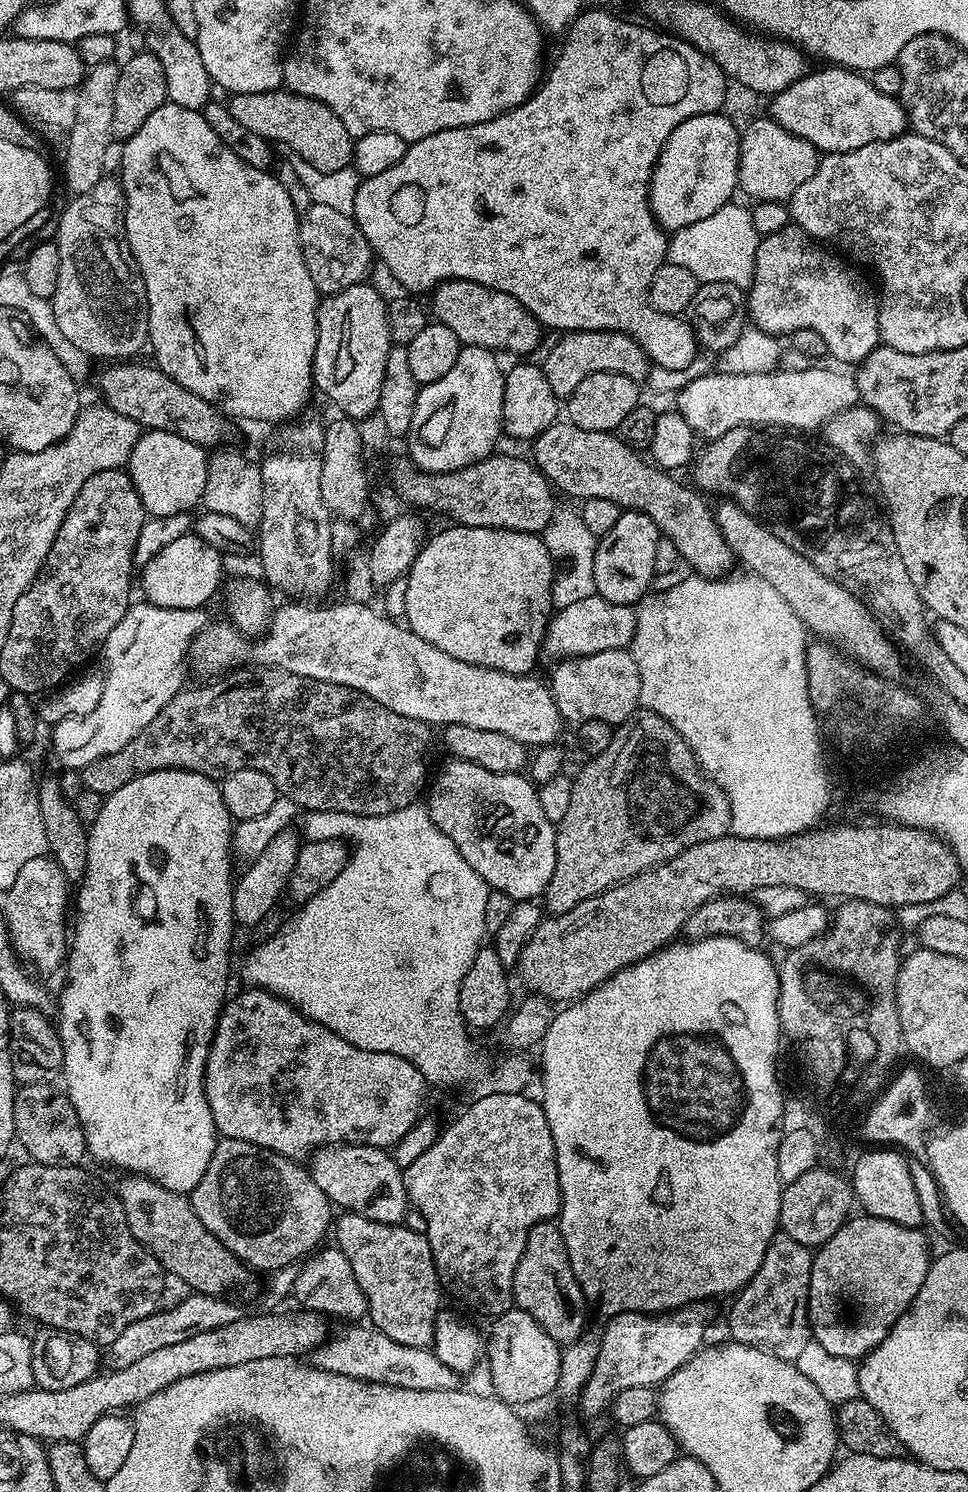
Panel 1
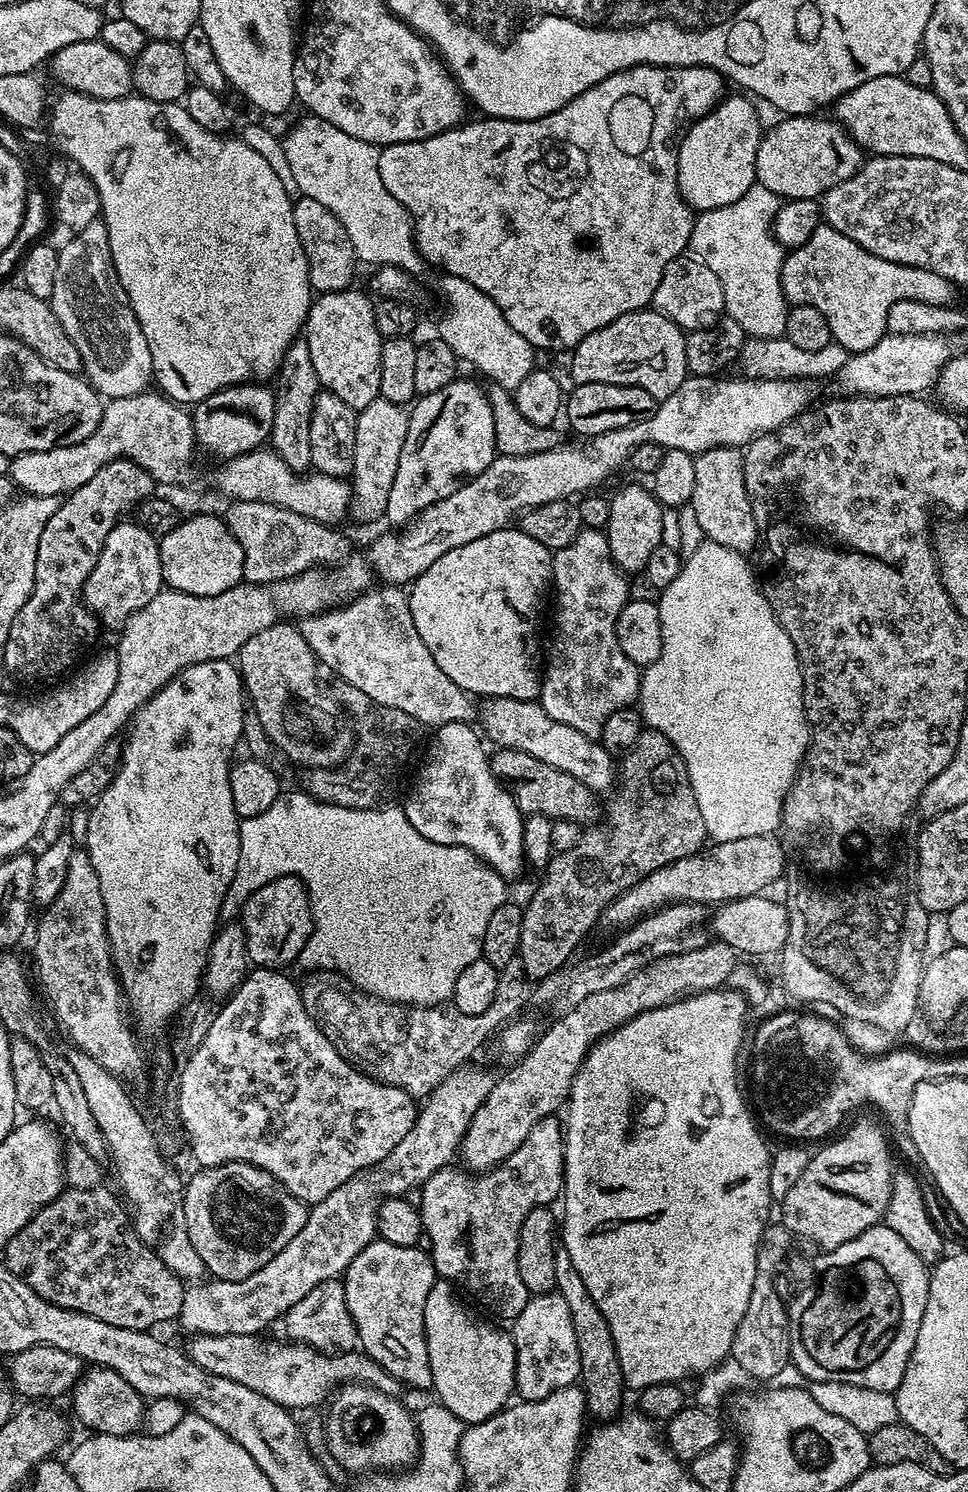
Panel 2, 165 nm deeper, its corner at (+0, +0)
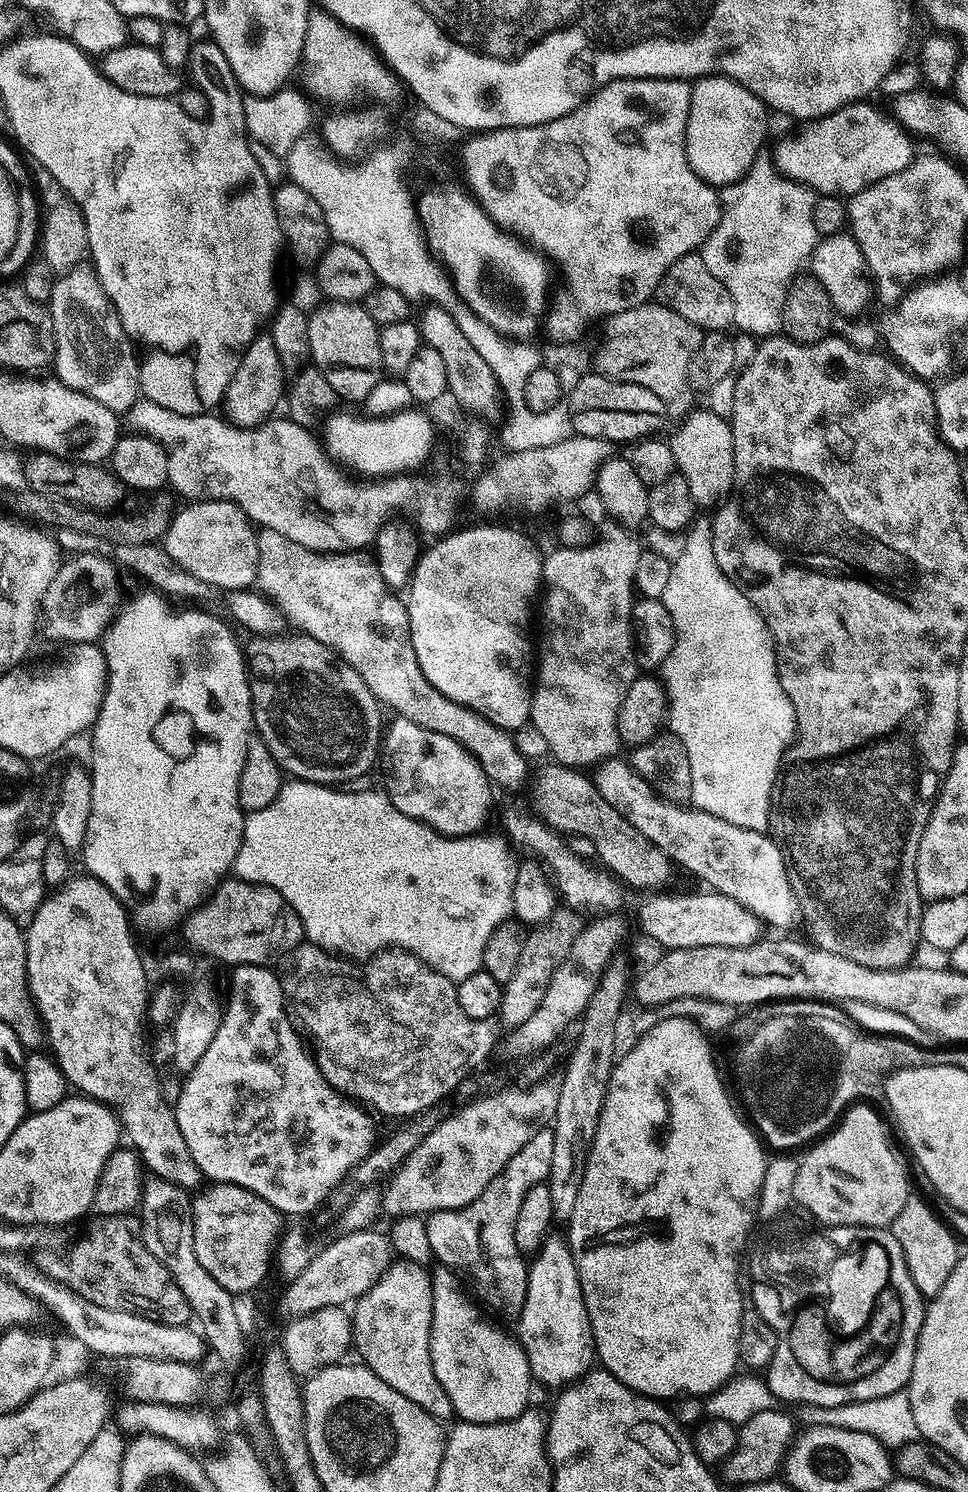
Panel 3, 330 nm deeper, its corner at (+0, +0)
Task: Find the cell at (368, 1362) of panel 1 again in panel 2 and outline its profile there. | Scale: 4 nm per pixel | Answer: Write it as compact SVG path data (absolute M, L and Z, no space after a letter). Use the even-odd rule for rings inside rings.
M222 1334L221 1336L192 1336L186 1345L186 1355L202 1370L215 1376L230 1378L258 1390L266 1398L278 1402L289 1410L312 1408L315 1404L323 1405L331 1397L337 1386L357 1383L368 1384L371 1388L382 1390L386 1394L399 1397L402 1385L385 1368L376 1365L369 1356L355 1352L329 1354L319 1352L309 1344L260 1340L259 1335Z

